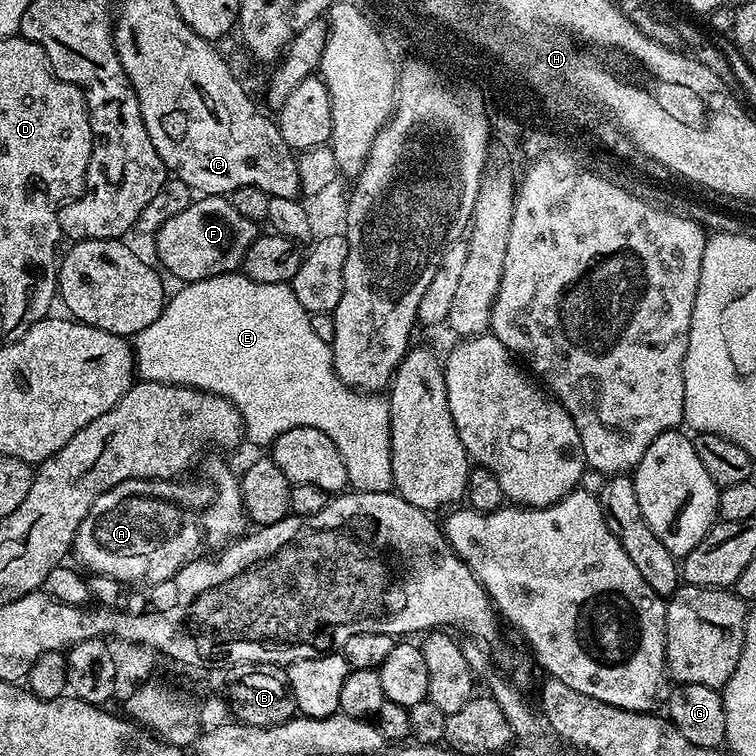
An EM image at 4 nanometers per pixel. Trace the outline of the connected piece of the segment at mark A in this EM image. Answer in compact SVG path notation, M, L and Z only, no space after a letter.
M176 478L127 480L103 492L90 506L86 518L82 518L72 539L70 552L73 557L76 555L75 563L81 569L89 568L89 573L109 576L124 586L135 580L148 579L149 585L171 580L179 568L197 555L196 547L200 540L202 544L202 524L198 517L211 504L214 495L209 485L208 489L204 484L179 484L180 482Z

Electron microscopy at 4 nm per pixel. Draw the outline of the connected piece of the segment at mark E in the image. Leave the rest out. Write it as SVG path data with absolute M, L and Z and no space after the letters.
M239 271L226 272L223 276L211 276L193 284L184 284L176 293L167 297L162 314L158 322L150 322L146 330L142 330L134 338L134 372L140 380L162 382L163 384L186 384L190 388L197 388L203 392L212 392L215 396L225 396L236 407L244 423L243 439L252 444L271 445L278 434L298 426L314 426L314 430L322 430L334 446L338 446L338 454L342 454L342 462L346 462L346 474L349 485L358 492L390 492L393 491L392 482L392 447L390 446L390 414L388 402L383 395L362 392L344 384L342 378L332 365L332 349L329 344L322 342L318 334L310 326L310 313L304 309L302 302L294 298L294 290L287 283L267 284L254 282Z

